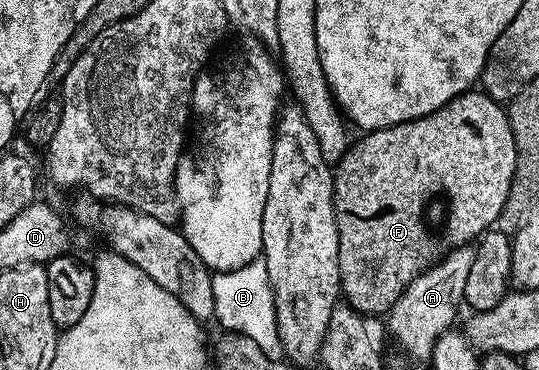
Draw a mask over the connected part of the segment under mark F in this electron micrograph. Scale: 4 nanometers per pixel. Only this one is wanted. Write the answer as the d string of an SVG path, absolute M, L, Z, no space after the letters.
M484 90L467 91L462 96L457 96L451 102L447 102L447 106L443 106L439 110L435 110L434 112L432 112L431 114L427 114L423 118L415 118L414 120L408 120L407 122L396 124L395 126L391 126L390 128L380 128L379 130L375 130L374 132L365 132L362 137L362 140L354 139L352 143L350 143L349 148L343 154L343 158L341 160L338 160L335 165L335 171L333 174L333 209L335 210L337 229L339 230L339 274L341 275L341 296L343 297L344 303L352 307L354 311L360 313L361 316L365 318L371 318L371 316L379 315L380 312L380 316L382 314L388 313L389 308L395 305L396 300L399 299L400 295L403 294L405 290L407 290L409 285L411 285L412 280L434 263L435 257L433 257L433 255L435 255L437 252L437 244L435 241L433 241L432 234L429 233L427 229L425 229L425 226L427 227L426 209L427 207L429 207L430 201L432 201L434 198L442 196L447 201L447 215L444 217L443 227L445 226L445 232L447 235L449 235L450 245L468 245L470 242L476 241L478 237L480 237L486 230L492 229L494 225L496 225L497 219L499 218L499 210L503 210L503 203L505 203L505 201L507 200L507 193L511 188L512 175L515 172L515 138L514 134L511 131L508 111L504 107L502 107L502 105L498 103L498 101L492 100Z

